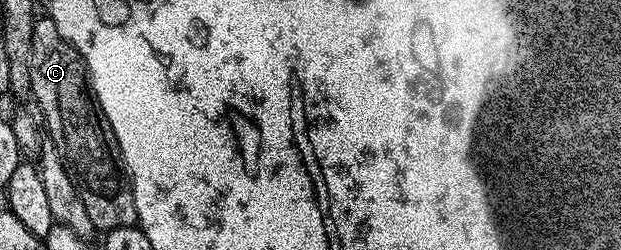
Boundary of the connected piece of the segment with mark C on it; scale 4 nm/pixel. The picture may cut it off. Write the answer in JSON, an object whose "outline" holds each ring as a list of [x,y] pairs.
{"outline":[[[46,16],[36,17],[33,28],[30,97],[35,98],[39,105],[38,113],[46,137],[57,148],[65,164],[65,172],[69,172],[69,180],[73,180],[73,188],[77,188],[77,196],[81,196],[81,201],[85,203],[89,220],[93,220],[96,231],[106,232],[136,225],[139,217],[131,180],[113,136],[113,128],[95,100],[87,65],[73,44],[57,32],[57,24]]]}

